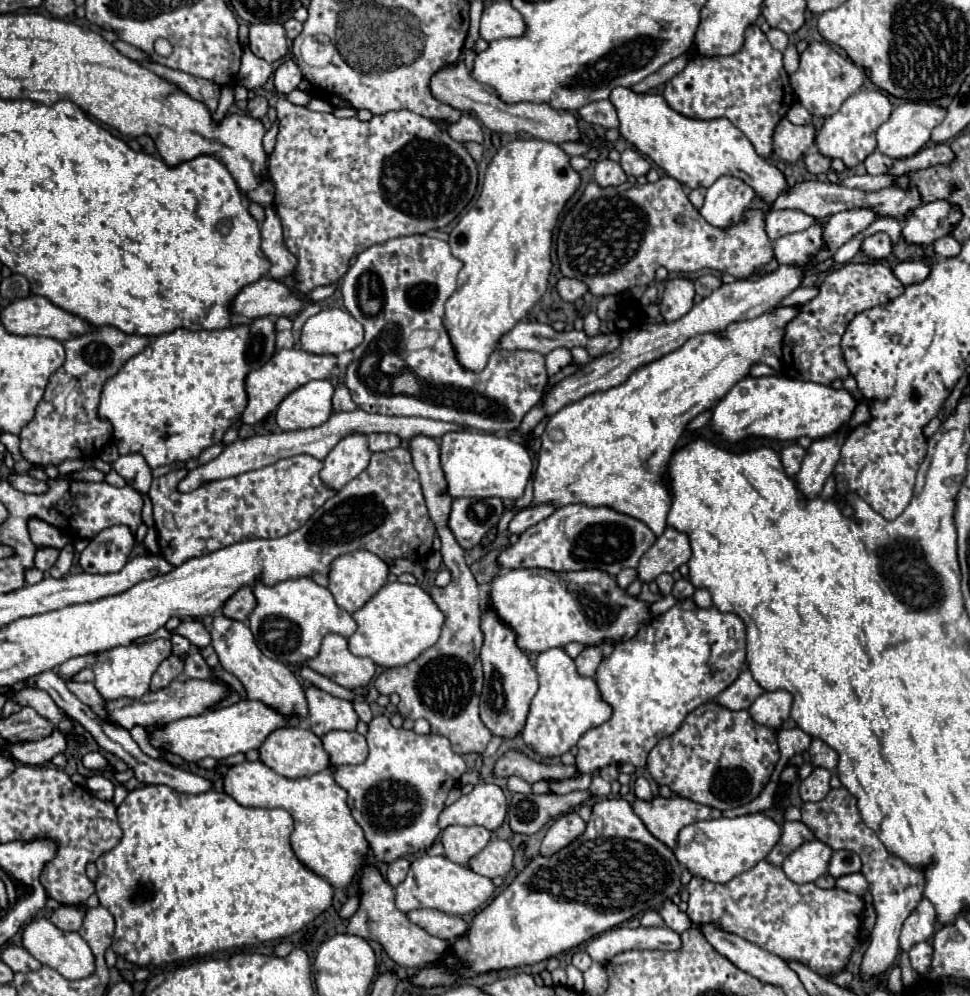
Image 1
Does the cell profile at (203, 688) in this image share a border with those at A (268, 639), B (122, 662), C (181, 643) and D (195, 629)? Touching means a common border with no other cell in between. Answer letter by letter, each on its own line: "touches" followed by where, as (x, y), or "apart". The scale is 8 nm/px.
A: apart
B: touches (127, 697)
C: apart
D: apart

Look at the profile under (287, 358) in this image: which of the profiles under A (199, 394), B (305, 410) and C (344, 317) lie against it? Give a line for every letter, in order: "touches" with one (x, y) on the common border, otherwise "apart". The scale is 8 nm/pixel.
A: touches (245, 379)
B: touches (296, 389)
C: touches (316, 353)

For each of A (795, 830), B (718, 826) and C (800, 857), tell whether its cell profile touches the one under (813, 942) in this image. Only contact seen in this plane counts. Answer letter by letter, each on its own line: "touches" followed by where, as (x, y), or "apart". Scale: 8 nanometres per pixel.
A: touches (772, 863)
B: touches (729, 879)
C: touches (792, 880)

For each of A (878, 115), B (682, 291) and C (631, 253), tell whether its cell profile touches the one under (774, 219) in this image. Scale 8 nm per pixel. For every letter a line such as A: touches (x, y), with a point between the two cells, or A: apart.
A: apart
B: apart
C: touches (764, 228)

